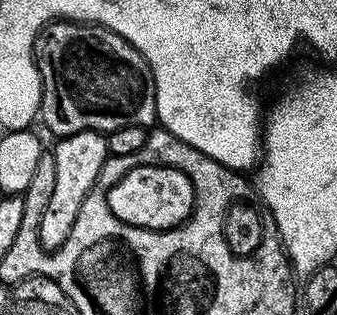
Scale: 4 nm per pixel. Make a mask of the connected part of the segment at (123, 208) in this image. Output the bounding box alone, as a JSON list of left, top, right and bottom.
[105,164,194,230]

